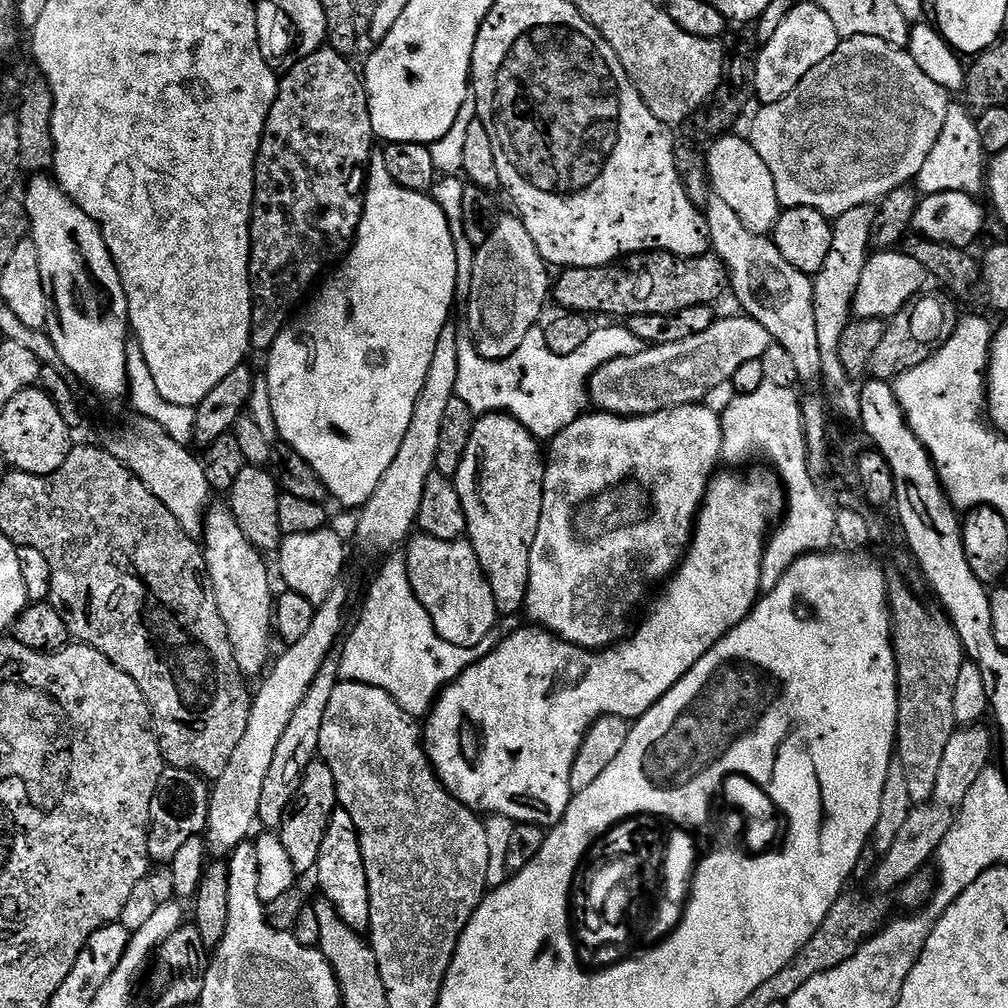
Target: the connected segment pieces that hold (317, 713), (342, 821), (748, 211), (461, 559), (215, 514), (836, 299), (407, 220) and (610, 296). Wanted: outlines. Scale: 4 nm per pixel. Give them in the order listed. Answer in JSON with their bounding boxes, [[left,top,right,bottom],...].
[[258,654,341,829],[314,807,370,934],[706,135,782,233],[403,534,498,648],[202,506,274,678],[812,204,876,388],[266,151,458,510],[554,252,729,318]]

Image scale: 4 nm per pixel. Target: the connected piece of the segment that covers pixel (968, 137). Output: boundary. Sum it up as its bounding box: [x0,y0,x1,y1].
[915,103,986,197]

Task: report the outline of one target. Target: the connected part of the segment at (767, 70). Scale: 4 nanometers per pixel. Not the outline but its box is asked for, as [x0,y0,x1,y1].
[755,2,841,105]

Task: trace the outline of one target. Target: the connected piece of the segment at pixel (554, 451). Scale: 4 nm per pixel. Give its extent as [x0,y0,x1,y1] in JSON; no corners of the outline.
[524,403,724,650]

